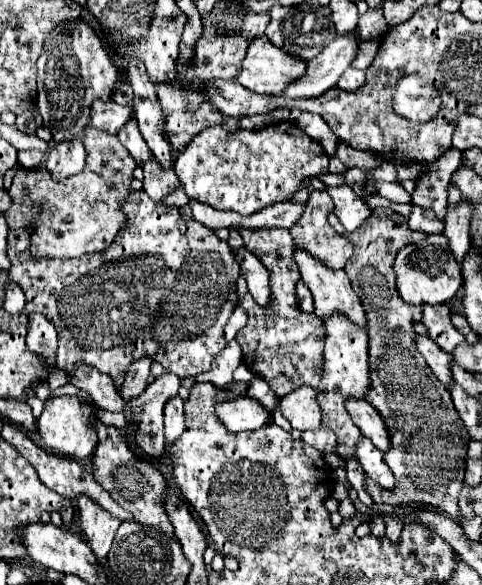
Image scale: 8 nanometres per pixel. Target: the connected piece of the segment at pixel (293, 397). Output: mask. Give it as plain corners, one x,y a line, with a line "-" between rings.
301,386
279,400
281,414
291,422
293,430
305,432
321,426
321,410
315,400
315,390
309,386

